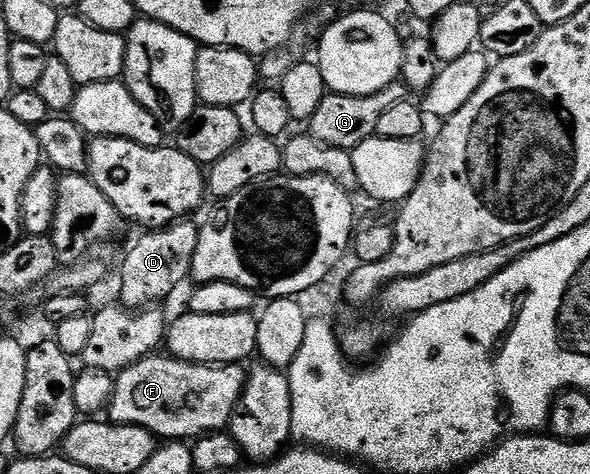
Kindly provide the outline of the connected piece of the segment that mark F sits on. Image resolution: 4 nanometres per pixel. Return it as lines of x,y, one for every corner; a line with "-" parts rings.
168,354
144,356
139,362
116,373
107,416
115,424
143,426
165,442
185,442
210,432
220,432
228,429
231,414
245,388
246,375
241,364
192,364

